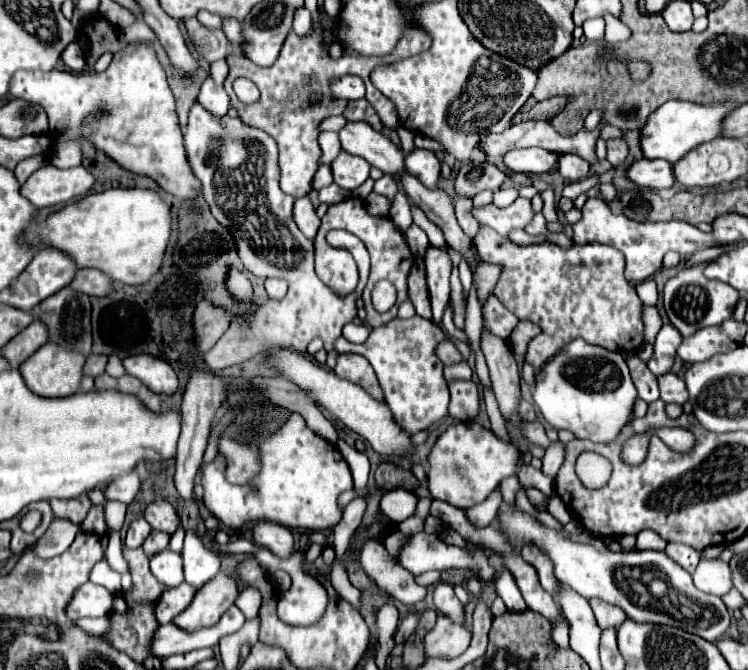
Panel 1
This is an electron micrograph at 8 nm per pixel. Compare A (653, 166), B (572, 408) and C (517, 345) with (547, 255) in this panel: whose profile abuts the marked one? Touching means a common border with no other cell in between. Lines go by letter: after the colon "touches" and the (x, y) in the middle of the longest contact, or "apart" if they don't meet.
A: apart
B: touches (585, 341)
C: touches (535, 336)

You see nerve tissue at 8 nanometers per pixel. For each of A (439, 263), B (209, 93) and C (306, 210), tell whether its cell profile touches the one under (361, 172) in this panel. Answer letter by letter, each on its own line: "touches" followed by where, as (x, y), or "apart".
A: apart
B: apart
C: apart

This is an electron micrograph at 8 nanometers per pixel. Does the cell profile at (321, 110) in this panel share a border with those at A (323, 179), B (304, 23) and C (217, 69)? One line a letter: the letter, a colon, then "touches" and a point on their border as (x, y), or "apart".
A: touches (314, 176)
B: touches (302, 36)
C: touches (228, 71)

